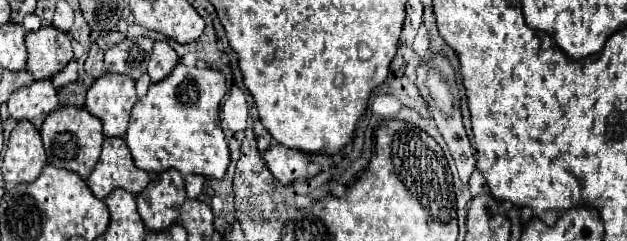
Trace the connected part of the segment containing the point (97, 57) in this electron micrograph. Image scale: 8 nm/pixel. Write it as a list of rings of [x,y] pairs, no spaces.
[[[92,44],[90,46],[90,52],[88,52],[88,58],[84,62],[84,70],[88,74],[92,74],[94,78],[100,78],[104,74],[104,52],[100,50],[98,44]]]

